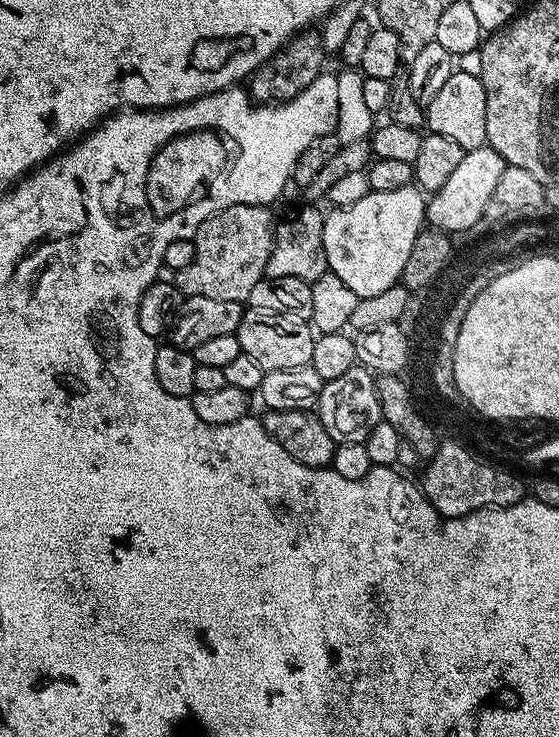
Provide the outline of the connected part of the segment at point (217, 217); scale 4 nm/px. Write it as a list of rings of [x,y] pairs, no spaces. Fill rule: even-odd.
[[[239,204],[221,212],[215,212],[206,218],[206,222],[202,222],[200,229],[194,235],[196,241],[194,262],[190,262],[190,266],[174,274],[177,290],[186,298],[201,296],[202,298],[218,298],[222,302],[247,301],[250,290],[254,290],[254,286],[258,286],[258,282],[264,279],[266,262],[272,253],[274,229],[278,223],[277,217],[272,217],[272,210],[267,204]]]

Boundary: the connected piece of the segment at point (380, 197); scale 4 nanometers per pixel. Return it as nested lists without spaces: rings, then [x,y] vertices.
[[[408,185],[399,190],[388,191],[369,191],[366,198],[362,198],[361,201],[356,202],[354,206],[348,208],[331,209],[324,217],[323,224],[323,249],[326,250],[327,262],[329,271],[338,274],[338,278],[345,282],[346,286],[349,286],[357,297],[374,297],[376,294],[380,294],[384,290],[388,290],[390,286],[399,283],[402,270],[405,269],[406,261],[410,258],[411,247],[414,246],[414,242],[417,240],[419,233],[422,231],[425,225],[427,217],[427,199],[425,195],[420,192],[415,185]]]

